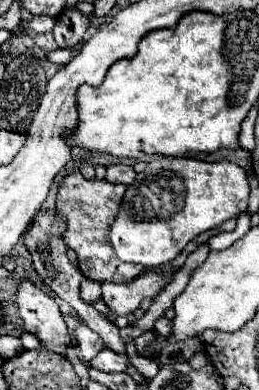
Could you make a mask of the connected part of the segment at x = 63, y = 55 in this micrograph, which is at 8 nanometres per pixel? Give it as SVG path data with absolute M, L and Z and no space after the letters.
M57 49L57 51L47 53L47 61L49 61L49 63L53 63L53 65L63 67L63 65L67 65L67 63L71 61L71 57L73 57L73 55L75 55L75 51L73 51L73 49Z

